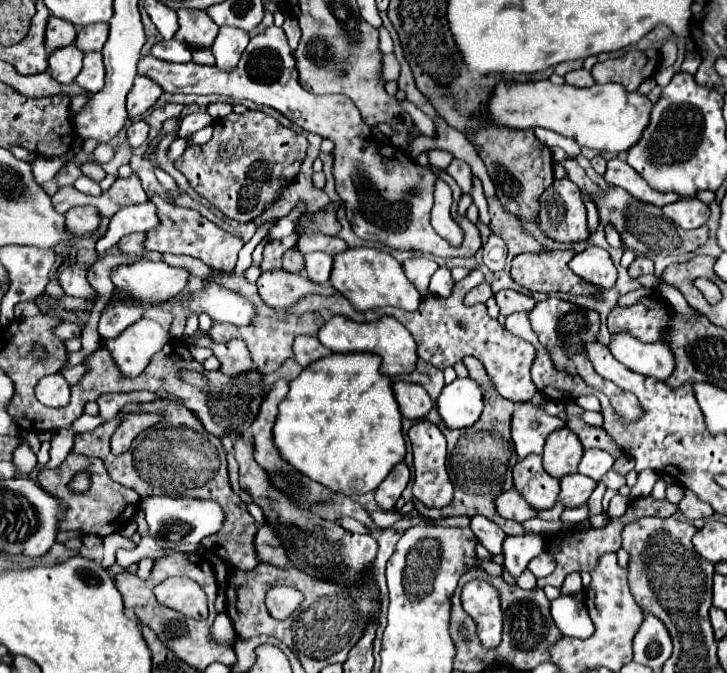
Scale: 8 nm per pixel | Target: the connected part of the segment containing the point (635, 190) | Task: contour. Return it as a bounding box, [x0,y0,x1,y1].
[604,157,680,207]

